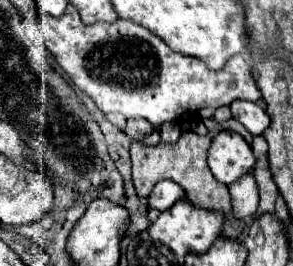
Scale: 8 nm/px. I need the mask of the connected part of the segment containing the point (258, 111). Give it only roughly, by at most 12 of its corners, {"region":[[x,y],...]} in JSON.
{"region":[[236,99],[232,117],[252,135],[268,129],[264,103]]}

